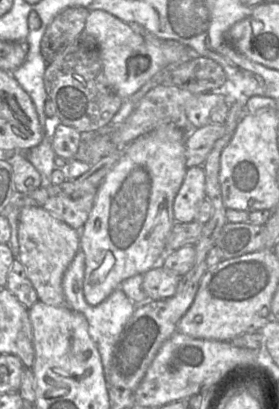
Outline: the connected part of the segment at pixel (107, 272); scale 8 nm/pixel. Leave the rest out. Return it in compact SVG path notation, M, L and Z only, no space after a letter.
M145 134L133 140L97 188L94 204L80 233L80 249L85 254L84 297L95 306L103 302L127 278L144 274L166 254L166 241L176 222L173 202L185 177L185 139L161 140Z

